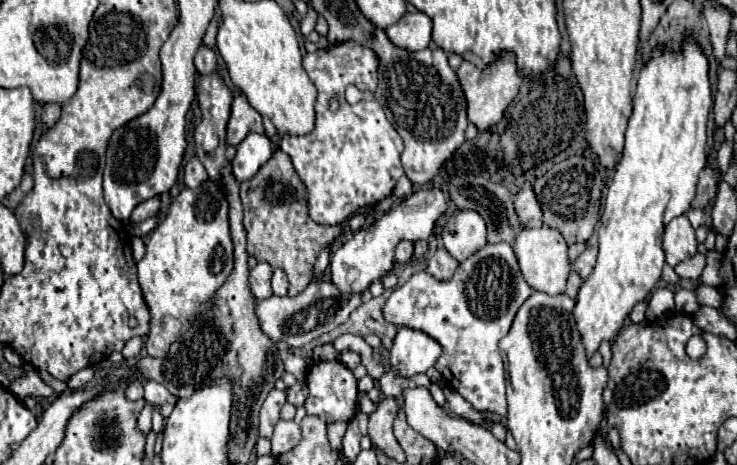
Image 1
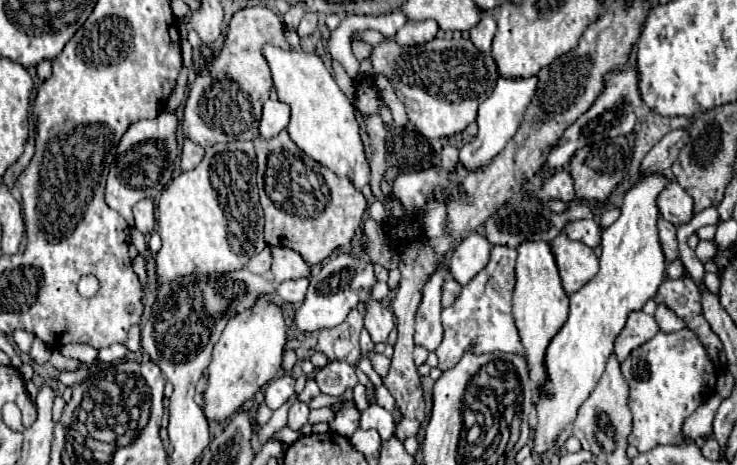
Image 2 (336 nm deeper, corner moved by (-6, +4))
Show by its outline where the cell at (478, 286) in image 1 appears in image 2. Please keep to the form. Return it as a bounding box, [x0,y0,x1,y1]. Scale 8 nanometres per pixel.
[435,246,523,370]

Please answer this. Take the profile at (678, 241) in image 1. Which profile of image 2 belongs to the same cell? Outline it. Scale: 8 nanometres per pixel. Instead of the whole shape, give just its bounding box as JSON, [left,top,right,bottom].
[657,180,695,226]

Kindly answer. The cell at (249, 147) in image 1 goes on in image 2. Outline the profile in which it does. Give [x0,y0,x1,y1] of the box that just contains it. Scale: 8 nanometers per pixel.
[259,100,289,140]

